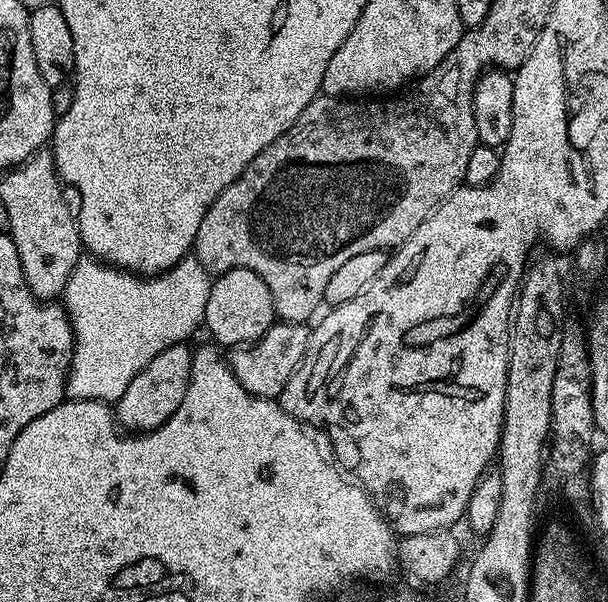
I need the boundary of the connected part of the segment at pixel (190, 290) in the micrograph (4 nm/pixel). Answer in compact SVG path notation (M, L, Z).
M195 255L183 257L165 273L137 275L95 259L81 259L70 275L62 294L62 304L72 320L72 334L76 346L72 348L72 366L68 369L67 396L74 401L103 401L115 403L130 387L130 379L166 347L187 342L188 336L203 326L206 299L210 299L213 278L198 263Z

